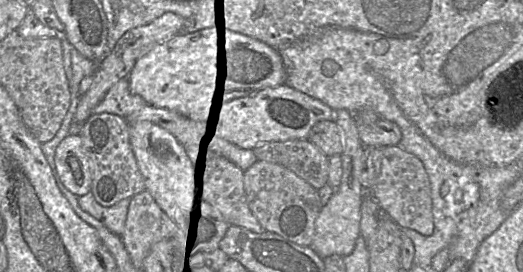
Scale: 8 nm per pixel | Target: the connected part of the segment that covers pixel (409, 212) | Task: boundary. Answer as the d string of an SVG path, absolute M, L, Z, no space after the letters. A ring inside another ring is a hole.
M385 146L380 174L368 191L380 209L402 228L428 236L433 233L432 198L428 174L422 162L400 146Z

